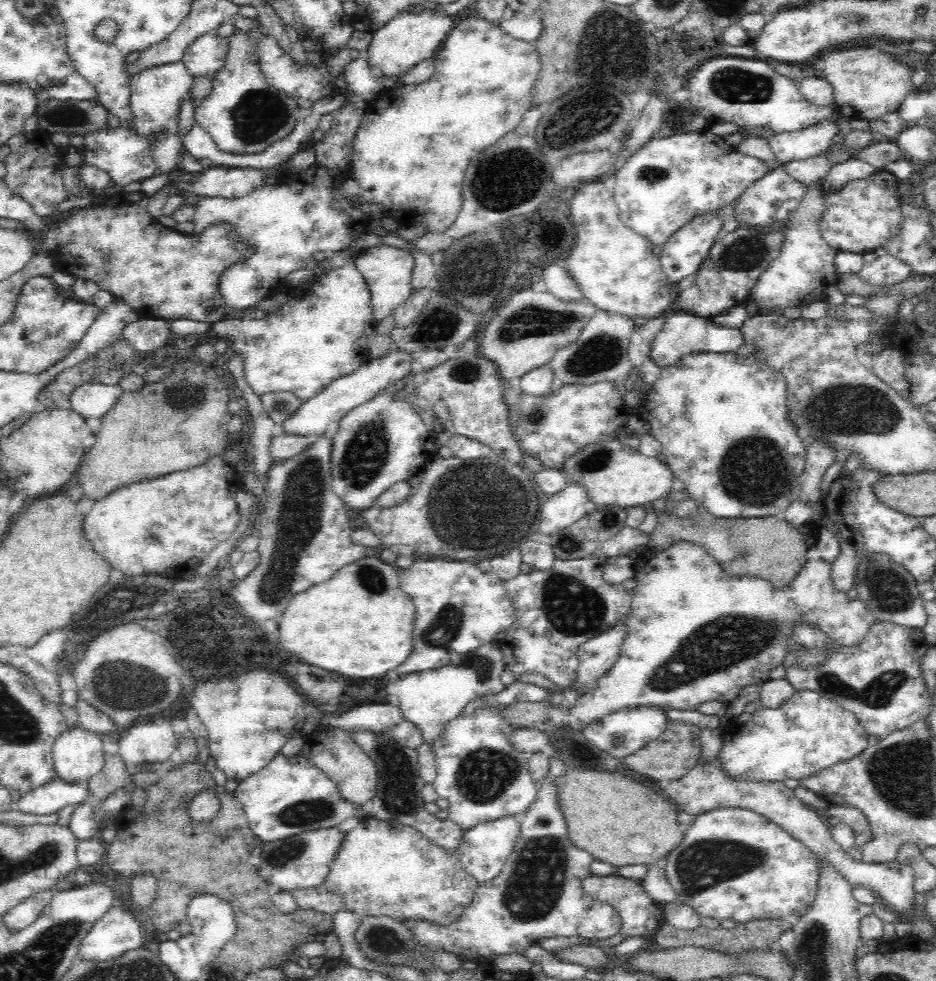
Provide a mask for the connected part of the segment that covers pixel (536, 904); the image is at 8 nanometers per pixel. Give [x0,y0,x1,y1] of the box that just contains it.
[406,763,621,960]

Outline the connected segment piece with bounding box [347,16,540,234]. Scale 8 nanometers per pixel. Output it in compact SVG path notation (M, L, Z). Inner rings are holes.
M480 16L468 17L457 21L451 33L444 39L438 52L433 56L435 62L434 74L428 82L420 83L410 87L404 85L399 89L385 90L385 95L379 94L377 99L369 102L365 114L361 116L360 126L356 129L356 134L351 148L351 164L348 170L348 178L351 178L360 186L361 198L365 202L371 202L380 206L381 216L396 220L400 227L410 228L410 226L424 226L428 234L446 232L448 228L456 222L460 210L462 210L462 184L464 172L466 172L470 161L480 152L489 146L496 144L506 134L516 129L524 119L525 112L532 106L533 88L538 78L540 70L539 54L535 49L534 42L516 40L512 38L501 26L494 21L486 21Z

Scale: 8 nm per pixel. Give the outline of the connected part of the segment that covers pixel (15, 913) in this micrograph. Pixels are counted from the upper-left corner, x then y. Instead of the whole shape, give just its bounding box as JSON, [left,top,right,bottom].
[3,889,52,932]

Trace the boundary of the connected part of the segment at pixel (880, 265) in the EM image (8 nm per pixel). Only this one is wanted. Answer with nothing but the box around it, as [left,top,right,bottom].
[856,253,913,286]

